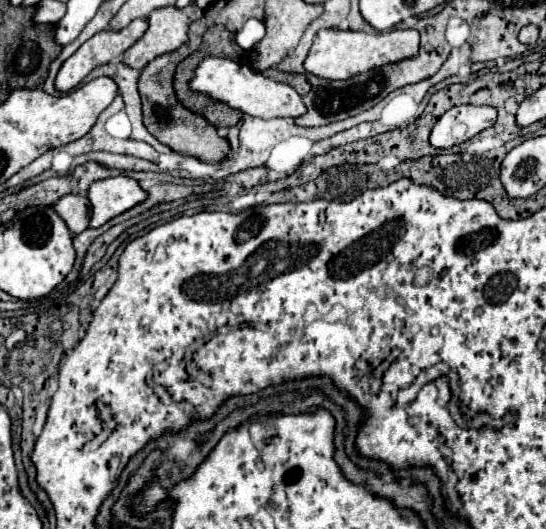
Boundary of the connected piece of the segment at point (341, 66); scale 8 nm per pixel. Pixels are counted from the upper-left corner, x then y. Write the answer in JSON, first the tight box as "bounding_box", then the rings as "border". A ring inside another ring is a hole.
{"bounding_box":[305,28,419,80],"border":[[[325,28],[325,30],[319,30],[313,40],[313,46],[305,60],[305,70],[327,80],[347,80],[371,68],[379,68],[389,62],[399,62],[399,60],[417,56],[417,52],[419,52],[417,30],[391,30],[391,32],[367,34],[367,32],[355,32],[355,30]]]}

